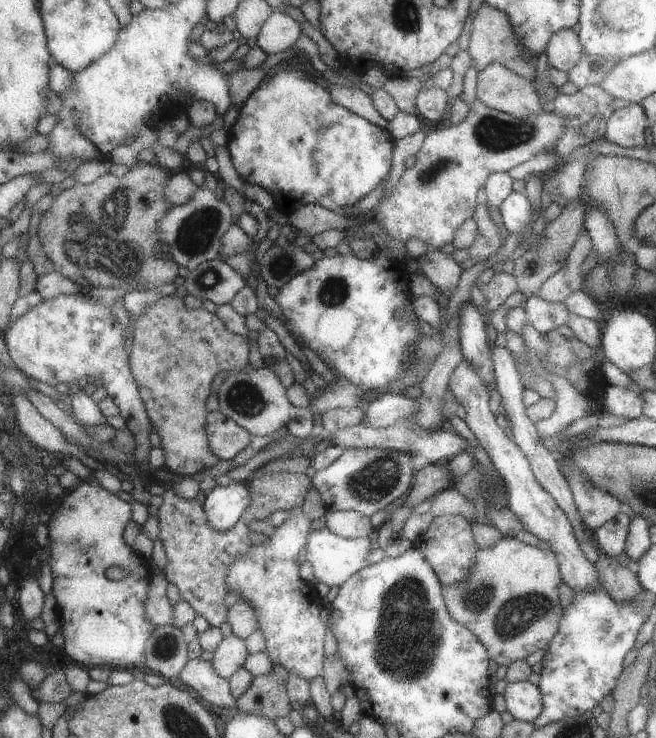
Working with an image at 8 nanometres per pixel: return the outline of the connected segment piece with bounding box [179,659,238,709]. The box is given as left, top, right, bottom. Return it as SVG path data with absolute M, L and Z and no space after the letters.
M191 659L179 678L212 705L230 709L237 707L238 699L234 697L232 682L222 678L213 661Z

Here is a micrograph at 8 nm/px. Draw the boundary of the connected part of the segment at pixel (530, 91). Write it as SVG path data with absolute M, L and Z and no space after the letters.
M493 63L479 71L476 98L485 106L515 118L547 111L542 108L532 80L514 74L502 64Z

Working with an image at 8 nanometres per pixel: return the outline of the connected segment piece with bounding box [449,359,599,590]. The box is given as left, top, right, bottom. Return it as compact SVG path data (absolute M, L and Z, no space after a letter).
M462 360L462 364L458 364L456 370L452 372L449 379L449 390L456 398L457 404L464 406L466 425L480 442L482 448L486 450L493 466L502 477L507 488L508 507L522 520L522 526L526 530L530 530L530 533L540 541L550 544L549 550L556 554L561 580L564 584L567 584L572 590L578 590L578 588L586 590L586 588L598 586L599 580L595 564L588 561L579 547L568 516L564 514L564 510L558 507L554 498L536 482L522 450L495 422L495 416L491 414L489 408L489 390L484 384L482 376L472 368L472 364L468 360Z

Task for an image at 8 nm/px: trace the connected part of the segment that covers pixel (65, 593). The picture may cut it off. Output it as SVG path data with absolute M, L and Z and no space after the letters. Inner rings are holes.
M79 479L76 488L59 493L57 514L53 517L48 534L46 549L51 558L50 564L54 574L54 596L62 606L64 622L63 632L66 638L66 652L86 666L105 666L115 669L139 668L145 665L145 650L148 639L157 626L146 620L146 600L150 590L153 569L148 568L146 560L132 549L125 539L126 529L133 522L134 501L127 502L115 493L106 490L100 482L88 482ZM112 566L125 569L127 575L119 581L111 580L106 572Z

